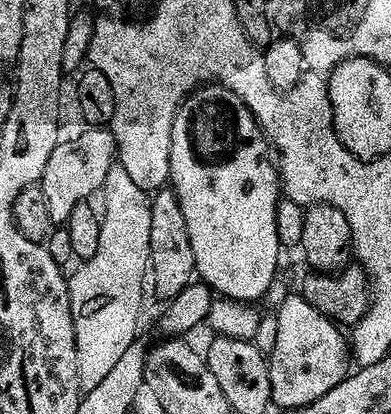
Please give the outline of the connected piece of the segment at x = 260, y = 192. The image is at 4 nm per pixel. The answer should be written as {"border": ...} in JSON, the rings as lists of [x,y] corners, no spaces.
{"border":[[[212,82],[197,88],[176,116],[168,162],[172,170],[171,187],[180,200],[182,214],[186,214],[199,279],[225,300],[260,302],[271,290],[280,268],[278,208],[282,181],[274,149],[246,102],[222,84]]]}

